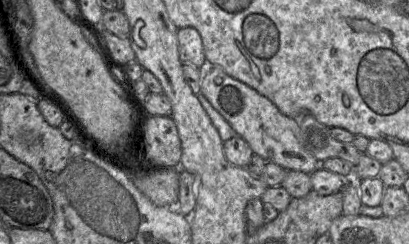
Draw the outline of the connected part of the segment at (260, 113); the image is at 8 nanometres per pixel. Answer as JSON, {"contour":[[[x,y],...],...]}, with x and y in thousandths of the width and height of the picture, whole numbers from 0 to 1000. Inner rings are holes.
{"contour":[[[506,266],[496,287],[489,377],[611,594],[621,631],[650,664],[672,668],[704,701],[738,701],[753,713],[782,680],[785,668],[738,594],[729,488],[687,463],[653,398],[565,316],[535,266]]]}

